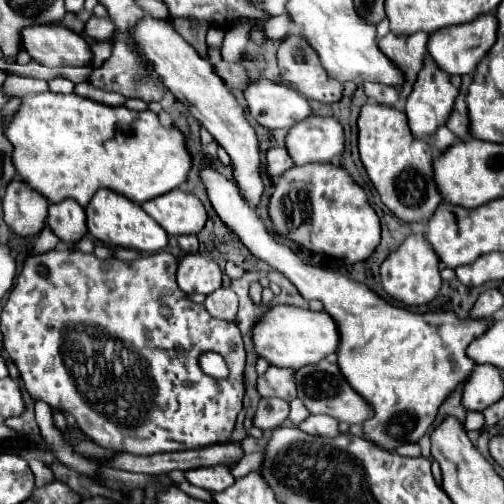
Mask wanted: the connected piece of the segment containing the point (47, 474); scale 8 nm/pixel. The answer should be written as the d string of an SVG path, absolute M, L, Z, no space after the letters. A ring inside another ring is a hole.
M40 460L39 463L29 463L29 467L33 472L36 487L40 488L41 486L44 486L44 484L55 480L52 471L44 466L43 462Z

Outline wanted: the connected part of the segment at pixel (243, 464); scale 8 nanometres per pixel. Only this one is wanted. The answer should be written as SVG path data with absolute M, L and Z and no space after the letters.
M263 452L245 454L245 458L231 470L231 474L235 476L235 480L239 480L239 478L243 478L243 474L259 470L259 468L261 468L261 462L263 462Z

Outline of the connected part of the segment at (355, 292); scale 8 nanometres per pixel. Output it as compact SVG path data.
M209 164L203 166L199 178L217 216L235 232L247 250L289 278L305 300L321 300L325 312L335 320L339 330L337 366L351 388L373 408L373 416L363 422L363 436L383 450L395 450L397 438L407 444L419 442L433 424L439 404L457 384L469 378L475 362L467 358L465 348L483 334L489 324L471 318L459 322L453 312L409 312L387 304L367 286L343 273L303 262L293 248L269 232L257 212L239 196L239 188L233 180L227 180Z

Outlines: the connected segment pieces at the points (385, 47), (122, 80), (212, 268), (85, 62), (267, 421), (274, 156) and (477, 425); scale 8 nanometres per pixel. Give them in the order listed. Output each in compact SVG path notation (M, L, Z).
M391 32L379 40L379 50L407 76L407 84L399 88L401 100L407 100L411 88L417 80L417 74L423 66L423 58L427 56L427 38L423 32L413 36L393 36Z
M117 38L113 42L111 56L103 62L101 68L95 68L89 74L87 82L93 84L95 88L101 88L101 90L107 90L107 92L117 92L117 94L123 94L125 98L141 98L141 100L145 100L149 104L149 102L161 100L165 96L167 88L161 84L161 80L159 80L157 74L151 74L151 72L147 74L147 72L149 70L143 66L139 54L129 44L125 44L123 38Z
M187 254L177 268L177 284L185 294L211 294L221 288L221 268L211 256Z
M53 24L23 28L21 48L43 66L89 66L91 50L73 30Z
M261 398L253 416L253 426L261 430L273 430L281 426L289 416L289 404L279 398Z
M275 146L267 152L267 174L273 180L277 180L291 166L295 166L295 162L291 162L291 156L285 146Z
M467 412L467 418L465 418L465 428L471 432L471 430L481 430L483 428L483 414L481 412Z

